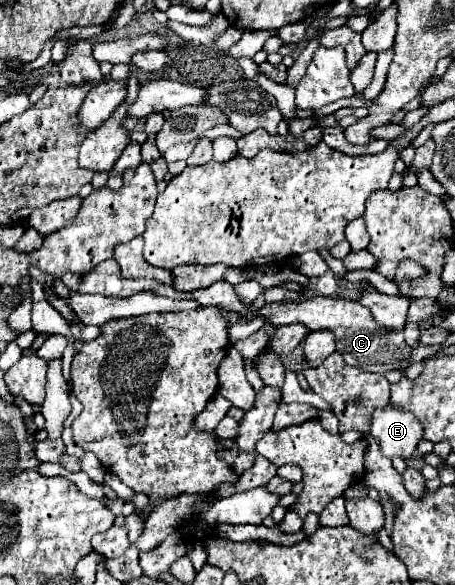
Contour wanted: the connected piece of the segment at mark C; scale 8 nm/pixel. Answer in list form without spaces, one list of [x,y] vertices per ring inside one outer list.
[[[313,297],[303,303],[267,303],[257,315],[269,317],[269,323],[281,327],[285,323],[301,323],[309,331],[329,331],[335,335],[337,351],[349,365],[357,365],[365,371],[385,373],[389,369],[405,371],[409,365],[411,347],[405,343],[401,331],[385,331],[371,321],[369,309],[351,299],[333,299],[333,297]]]

